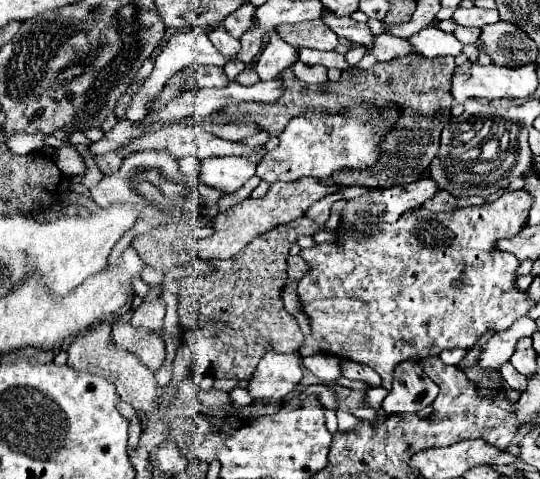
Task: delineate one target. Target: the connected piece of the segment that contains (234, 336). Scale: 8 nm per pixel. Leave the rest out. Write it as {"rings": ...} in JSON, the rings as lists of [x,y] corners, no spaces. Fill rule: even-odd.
{"rings":[[[298,218],[288,224],[280,224],[260,236],[256,236],[248,248],[240,250],[240,254],[226,258],[226,260],[210,260],[216,272],[192,272],[178,280],[178,316],[184,328],[184,344],[192,348],[194,354],[206,354],[210,360],[210,370],[214,378],[234,378],[234,380],[250,380],[254,374],[254,366],[260,360],[260,354],[266,350],[266,342],[270,342],[272,350],[276,352],[294,352],[302,346],[304,334],[294,316],[290,316],[282,302],[282,288],[286,286],[286,258],[290,254],[292,244],[300,236],[316,236],[320,230],[330,230],[334,236],[344,238],[354,230],[338,224],[328,228],[326,224],[318,224],[310,218]]]}

